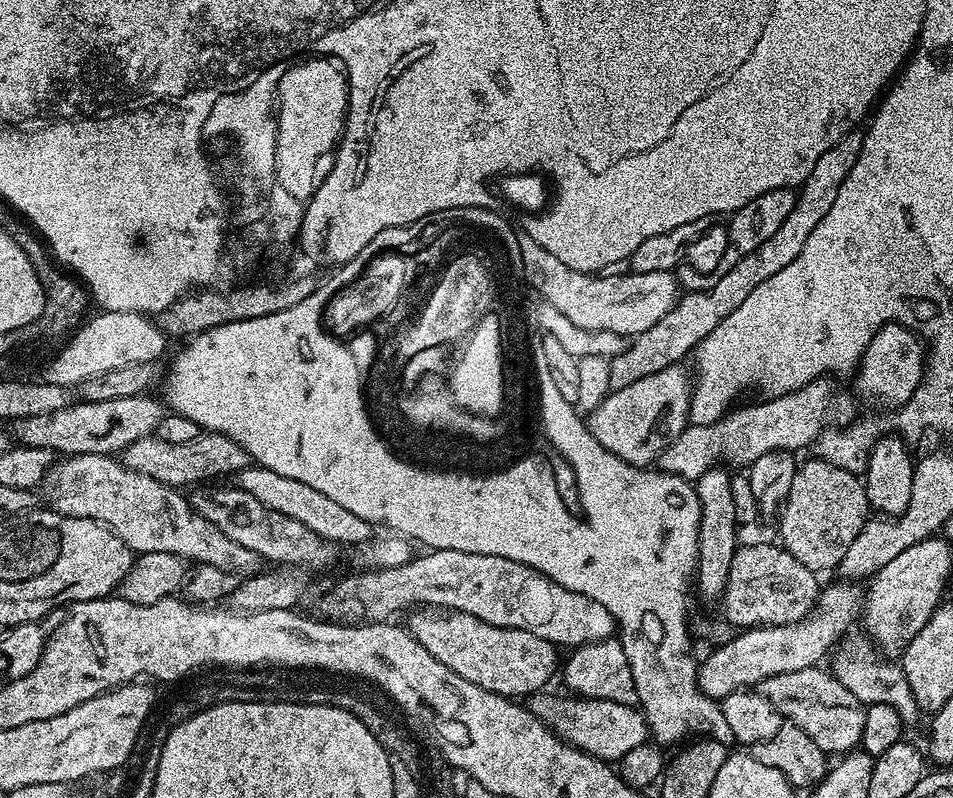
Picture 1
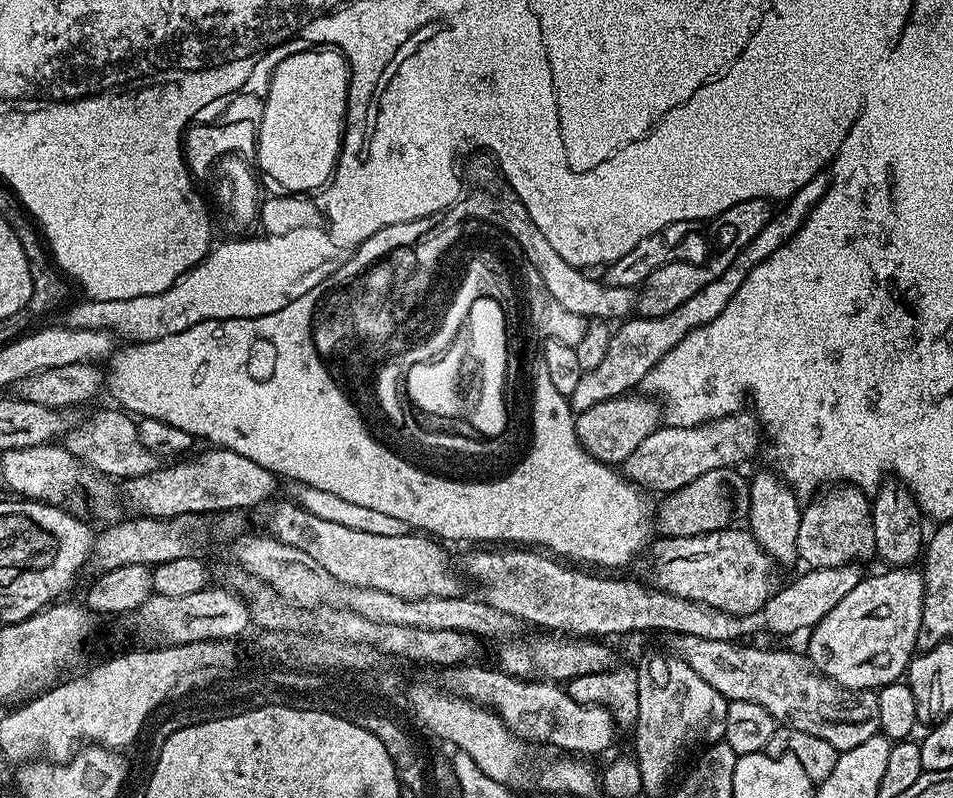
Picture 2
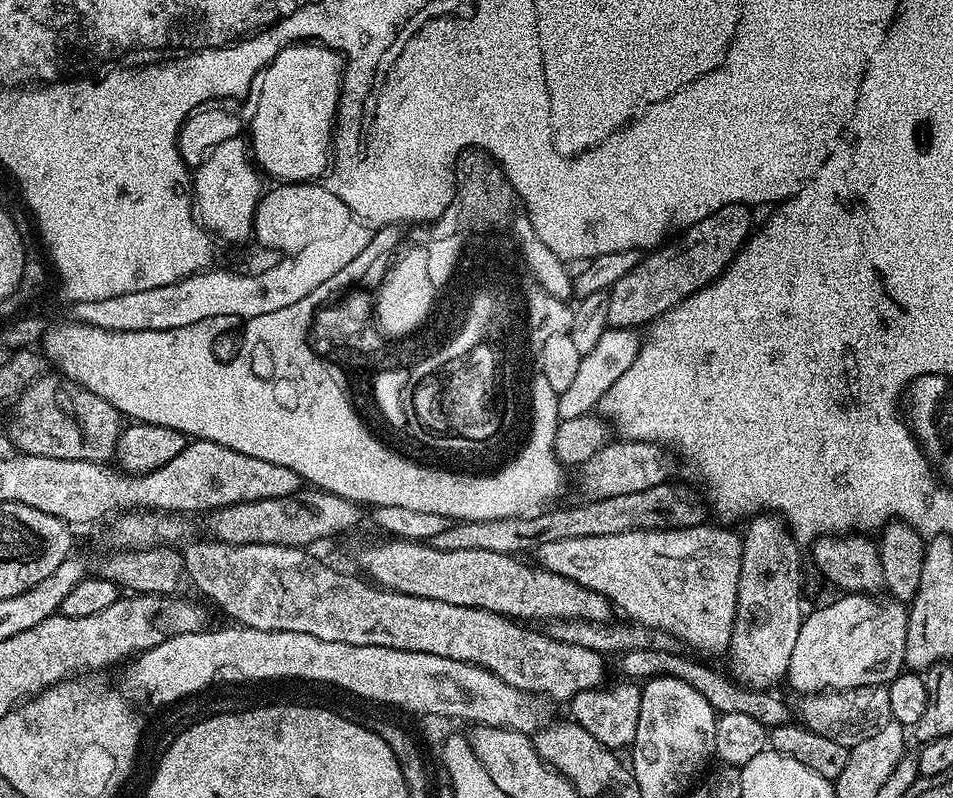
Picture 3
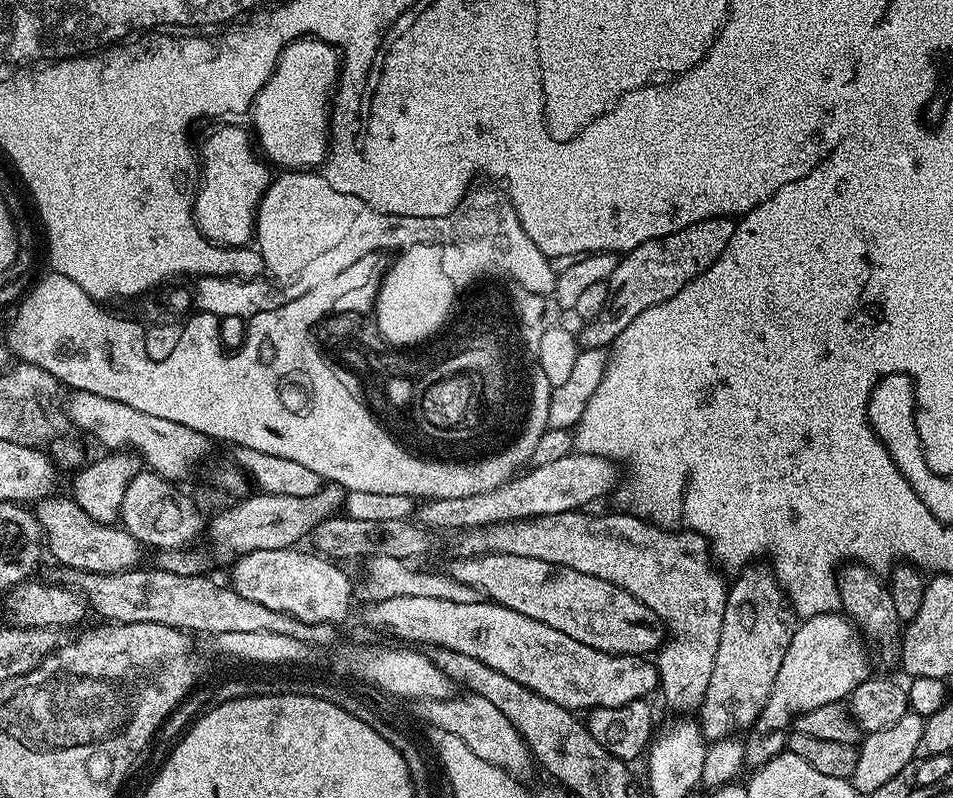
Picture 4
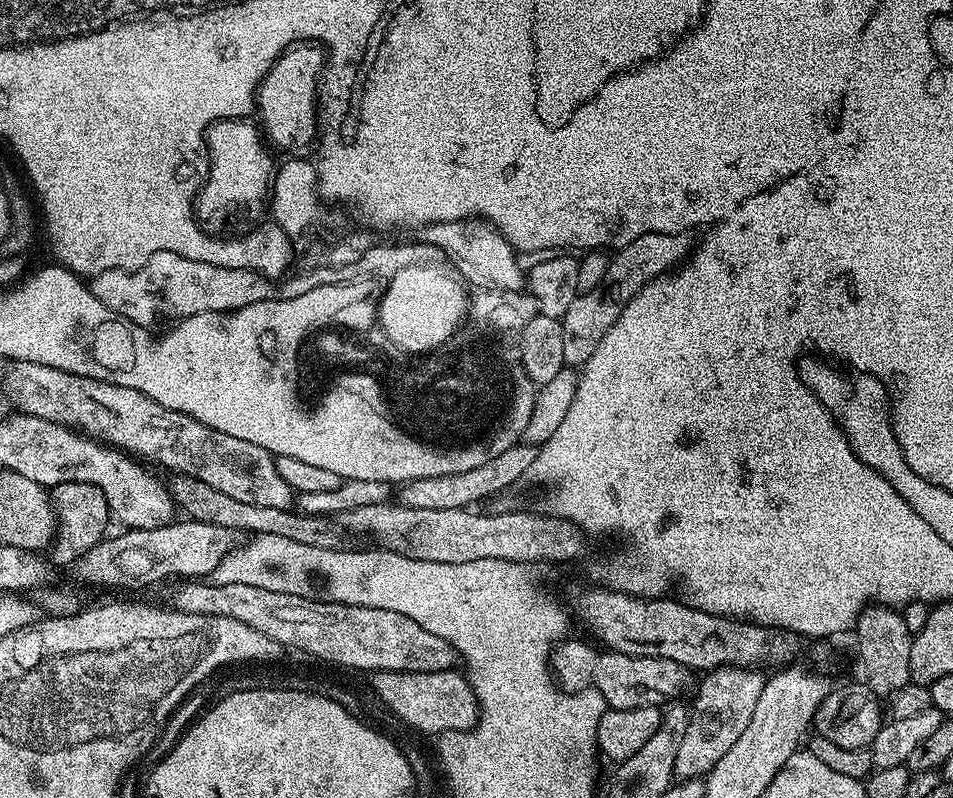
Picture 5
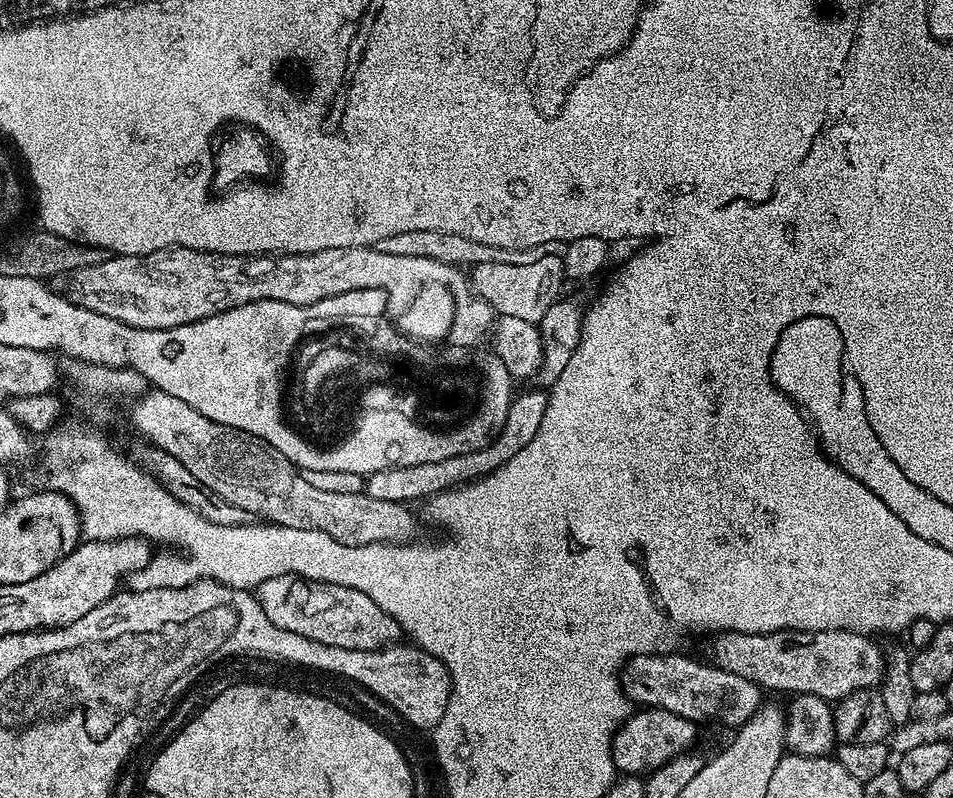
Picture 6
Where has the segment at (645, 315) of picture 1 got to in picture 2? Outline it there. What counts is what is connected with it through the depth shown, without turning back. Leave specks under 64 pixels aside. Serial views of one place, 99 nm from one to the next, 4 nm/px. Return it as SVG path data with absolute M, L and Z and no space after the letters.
M512 216L512 224L508 224L508 228L512 228L512 233L516 232L516 235L511 239L515 240L523 249L523 253L527 256L529 262L538 270L546 290L550 290L550 294L554 294L554 298L558 302L562 302L562 306L572 307L574 314L579 316L607 322L620 322L633 315L636 307L636 292L631 288L615 288L609 284L601 283L599 285L600 296L594 297L589 304L574 303L572 299L575 298L576 291L580 288L581 269L572 268L570 262L566 262L566 258L558 258L558 254L554 254L554 250L548 248L546 238L542 238L542 230L538 230L538 226L532 228L533 225L534 222L530 218L524 220L524 216L520 216L520 220L516 220L516 216Z

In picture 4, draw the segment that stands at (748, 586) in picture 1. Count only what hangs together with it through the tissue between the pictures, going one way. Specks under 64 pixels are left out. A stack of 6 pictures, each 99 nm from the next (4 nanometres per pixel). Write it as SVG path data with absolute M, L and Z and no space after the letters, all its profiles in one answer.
M577 510L473 528L455 537L455 555L518 554L518 558L539 558L542 562L554 562L570 570L582 570L582 574L594 574L594 578L614 582L614 586L634 594L634 598L645 604L670 633L670 639L659 649L654 660L656 671L660 673L659 687L662 692L664 688L665 702L676 714L695 713L704 701L706 686L710 686L714 654L718 654L718 638L722 634L722 614L726 614L729 585L726 580L724 584L719 576L721 573L714 563L705 536L691 530L665 530L627 510L620 511L612 512L609 516L591 516L591 511Z

